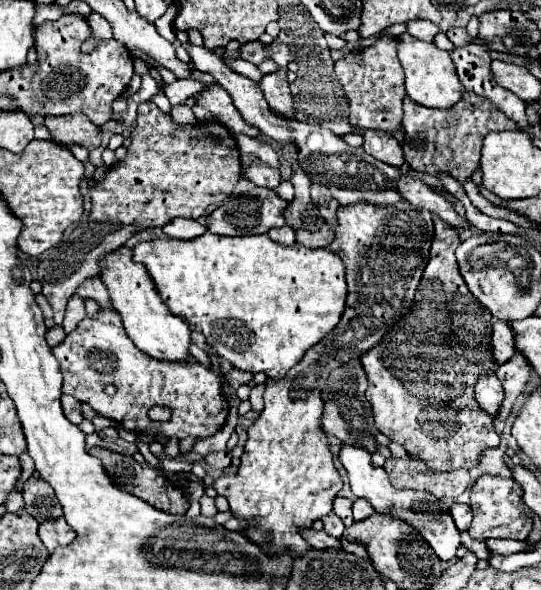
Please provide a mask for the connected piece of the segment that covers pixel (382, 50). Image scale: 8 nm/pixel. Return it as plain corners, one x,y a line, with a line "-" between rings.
381,36
373,46
349,52
335,62
337,78
349,98
349,122
357,130
401,130
401,102
405,98
403,68
397,58
397,40
393,36

